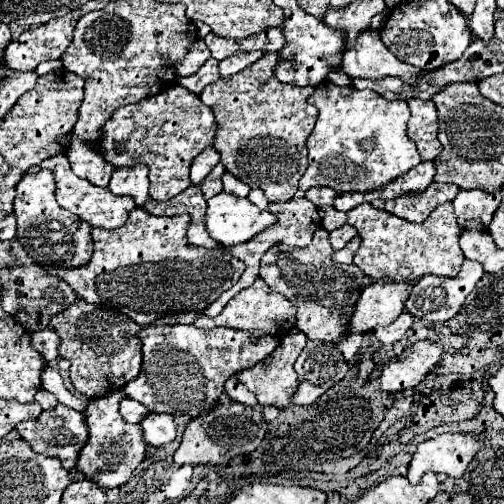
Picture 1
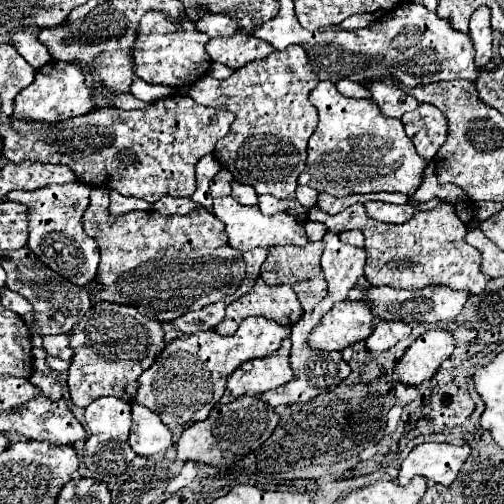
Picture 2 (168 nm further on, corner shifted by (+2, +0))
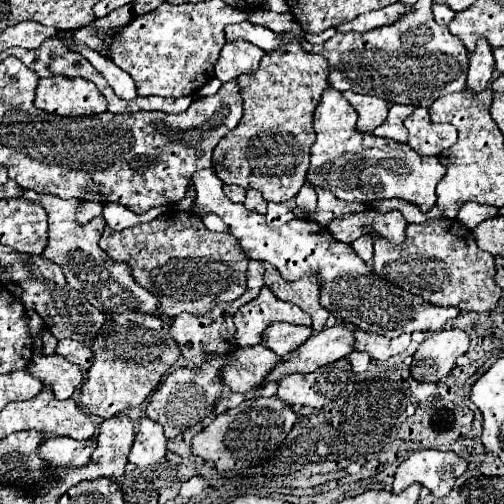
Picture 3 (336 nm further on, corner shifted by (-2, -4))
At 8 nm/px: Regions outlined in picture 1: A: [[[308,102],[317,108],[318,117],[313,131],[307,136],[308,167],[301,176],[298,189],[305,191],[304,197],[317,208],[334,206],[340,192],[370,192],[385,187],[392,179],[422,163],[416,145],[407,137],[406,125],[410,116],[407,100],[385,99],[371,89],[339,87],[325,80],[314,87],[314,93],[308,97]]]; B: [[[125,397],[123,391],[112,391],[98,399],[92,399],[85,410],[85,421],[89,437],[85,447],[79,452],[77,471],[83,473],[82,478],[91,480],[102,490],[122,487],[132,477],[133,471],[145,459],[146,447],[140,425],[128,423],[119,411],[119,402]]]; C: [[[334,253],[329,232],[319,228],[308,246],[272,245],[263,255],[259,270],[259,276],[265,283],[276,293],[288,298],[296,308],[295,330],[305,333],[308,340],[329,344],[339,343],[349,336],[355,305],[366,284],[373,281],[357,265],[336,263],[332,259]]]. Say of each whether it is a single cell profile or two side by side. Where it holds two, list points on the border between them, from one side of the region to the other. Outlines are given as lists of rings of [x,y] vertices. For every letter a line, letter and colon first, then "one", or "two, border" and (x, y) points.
A: two, border (340, 191), (330, 186), (314, 185), (305, 192)
B: one
C: one

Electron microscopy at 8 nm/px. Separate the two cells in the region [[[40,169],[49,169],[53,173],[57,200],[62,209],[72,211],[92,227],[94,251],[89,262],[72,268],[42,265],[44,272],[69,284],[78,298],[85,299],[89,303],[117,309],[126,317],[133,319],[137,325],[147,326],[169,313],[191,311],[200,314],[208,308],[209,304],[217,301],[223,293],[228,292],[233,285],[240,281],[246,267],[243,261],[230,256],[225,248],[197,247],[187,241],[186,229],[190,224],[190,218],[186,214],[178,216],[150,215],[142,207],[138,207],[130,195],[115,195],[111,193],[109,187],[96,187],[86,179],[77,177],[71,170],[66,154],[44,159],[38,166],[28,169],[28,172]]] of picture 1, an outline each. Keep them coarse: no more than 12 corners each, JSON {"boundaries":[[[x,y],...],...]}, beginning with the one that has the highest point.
{"boundaries":[[[66,154],[49,169],[57,200],[92,228],[117,229],[138,207],[130,195],[96,187],[71,170]],[[186,214],[92,228],[85,265],[42,265],[140,326],[200,314],[240,281]]]}

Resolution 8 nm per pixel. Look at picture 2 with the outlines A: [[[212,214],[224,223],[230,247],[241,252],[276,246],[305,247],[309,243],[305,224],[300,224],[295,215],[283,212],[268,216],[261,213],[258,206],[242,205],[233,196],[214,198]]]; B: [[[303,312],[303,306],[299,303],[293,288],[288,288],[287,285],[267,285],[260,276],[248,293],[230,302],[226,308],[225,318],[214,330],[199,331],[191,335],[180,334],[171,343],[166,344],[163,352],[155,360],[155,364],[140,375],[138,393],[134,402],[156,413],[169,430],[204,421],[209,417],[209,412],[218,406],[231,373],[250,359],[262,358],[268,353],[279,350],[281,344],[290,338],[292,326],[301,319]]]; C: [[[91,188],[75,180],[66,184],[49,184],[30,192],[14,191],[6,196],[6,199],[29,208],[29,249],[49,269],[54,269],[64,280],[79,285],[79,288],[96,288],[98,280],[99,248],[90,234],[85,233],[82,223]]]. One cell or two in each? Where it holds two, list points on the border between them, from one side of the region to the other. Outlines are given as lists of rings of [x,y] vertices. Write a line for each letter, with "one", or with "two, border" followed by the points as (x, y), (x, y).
A: one
B: two, border (291, 326), (262, 315), (250, 315), (239, 324), (233, 334), (223, 335), (214, 330)
C: one

